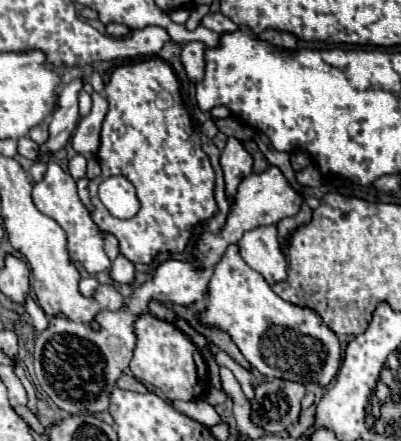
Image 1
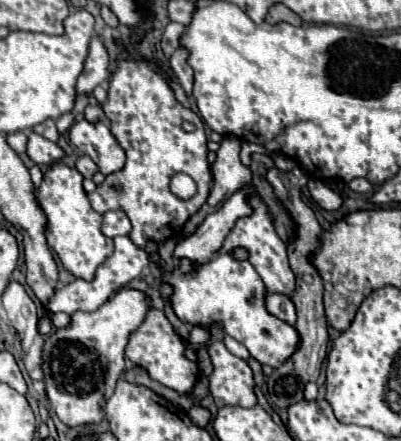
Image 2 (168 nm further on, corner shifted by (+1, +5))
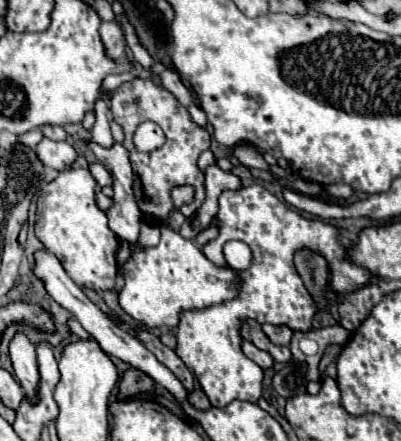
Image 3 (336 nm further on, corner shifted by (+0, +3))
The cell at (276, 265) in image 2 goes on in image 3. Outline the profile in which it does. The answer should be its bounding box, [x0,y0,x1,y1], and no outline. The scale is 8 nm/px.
[176,184,368,408]

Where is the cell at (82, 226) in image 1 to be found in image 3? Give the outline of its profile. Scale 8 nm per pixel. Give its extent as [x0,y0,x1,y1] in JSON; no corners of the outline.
[34,168,120,290]

